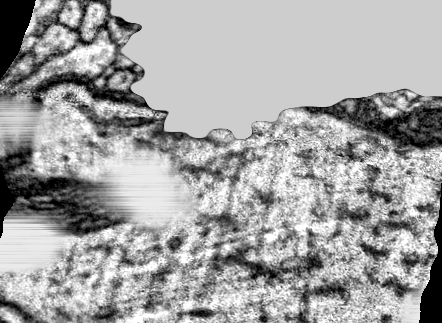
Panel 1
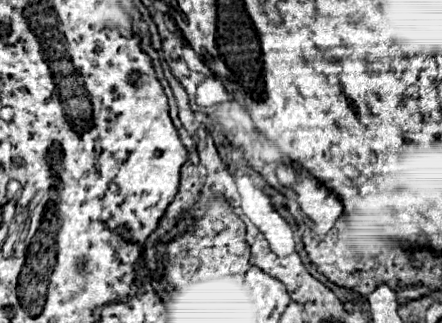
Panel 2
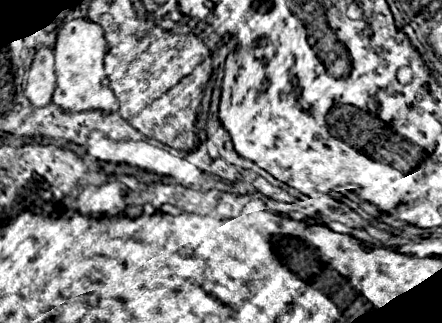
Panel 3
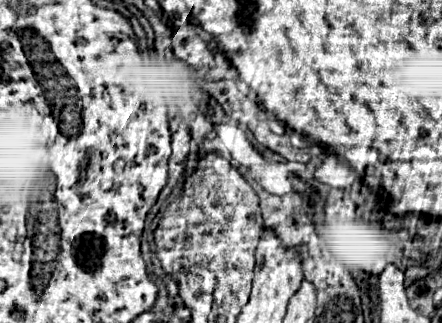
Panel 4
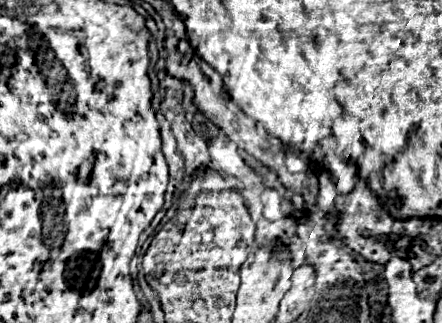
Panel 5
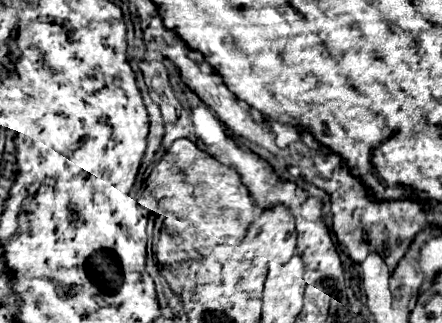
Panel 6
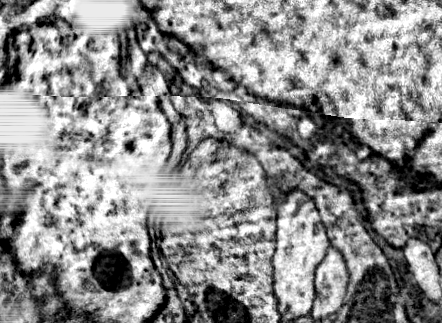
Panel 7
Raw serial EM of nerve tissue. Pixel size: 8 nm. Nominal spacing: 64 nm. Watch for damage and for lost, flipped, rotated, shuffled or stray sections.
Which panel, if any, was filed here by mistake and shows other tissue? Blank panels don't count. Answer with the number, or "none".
1

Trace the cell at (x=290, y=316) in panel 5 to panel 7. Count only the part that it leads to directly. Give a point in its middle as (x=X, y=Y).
(x=331, y=279)

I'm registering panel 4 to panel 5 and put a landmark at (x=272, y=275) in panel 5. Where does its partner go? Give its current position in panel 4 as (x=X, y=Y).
(x=285, y=251)

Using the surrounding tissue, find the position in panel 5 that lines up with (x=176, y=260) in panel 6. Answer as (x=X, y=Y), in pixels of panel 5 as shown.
(x=159, y=260)

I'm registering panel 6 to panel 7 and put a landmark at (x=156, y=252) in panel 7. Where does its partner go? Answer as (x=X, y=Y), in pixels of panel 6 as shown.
(x=149, y=256)

